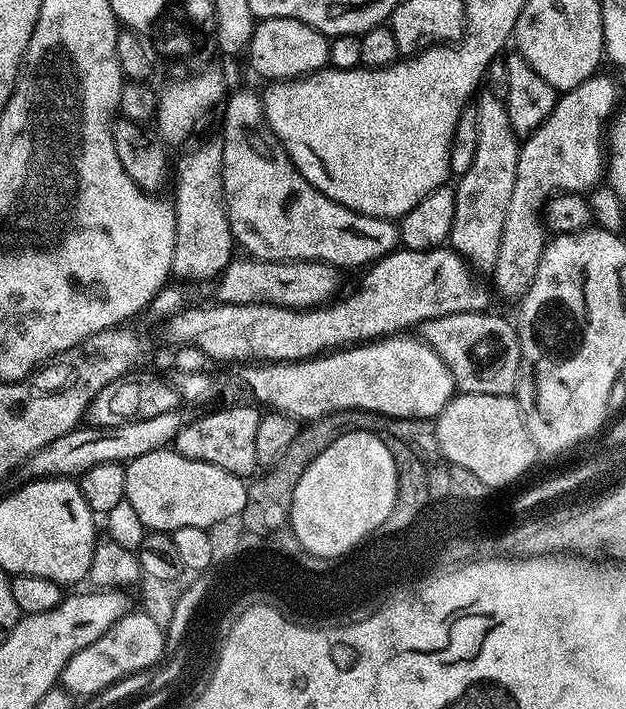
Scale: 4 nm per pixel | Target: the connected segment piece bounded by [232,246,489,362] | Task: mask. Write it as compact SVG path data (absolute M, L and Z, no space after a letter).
M448 246L428 252L397 250L375 261L349 296L341 295L323 306L279 308L276 304L234 304L232 362L311 360L329 350L412 330L415 324L427 325L441 316L483 312L489 307L488 288L472 270L473 265Z

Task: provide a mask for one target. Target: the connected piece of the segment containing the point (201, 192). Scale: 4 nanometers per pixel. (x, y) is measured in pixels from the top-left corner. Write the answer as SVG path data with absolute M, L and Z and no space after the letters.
M221 137L208 138L206 140L191 141L185 145L179 162L178 170L174 172L174 184L176 180L176 196L172 201L175 218L175 246L172 259L172 273L178 278L190 280L215 279L232 259L232 244L234 237L230 232L228 216L226 214L225 198L222 184L222 160L223 144Z

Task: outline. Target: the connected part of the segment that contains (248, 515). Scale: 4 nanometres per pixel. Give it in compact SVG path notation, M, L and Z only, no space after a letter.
M361 411L330 413L319 420L305 423L299 429L297 437L286 446L284 452L277 458L276 463L263 473L265 476L261 480L253 479L247 485L248 497L242 513L242 526L256 529L256 532L276 532L284 527L284 514L291 514L294 488L298 485L299 478L306 472L306 468L332 442L337 441L344 434L358 430L366 432L371 430L390 438L399 438L401 442L406 442L406 446L410 446L410 450L420 453L420 461L425 466L431 465L431 460L440 456L436 425L431 419L396 419L390 416L381 416L378 413Z

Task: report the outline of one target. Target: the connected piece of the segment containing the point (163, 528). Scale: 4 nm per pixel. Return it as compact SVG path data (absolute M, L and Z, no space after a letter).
M160 448L140 455L125 465L125 498L132 504L140 522L149 531L158 530L164 534L171 534L174 529L182 529L185 526L198 526L208 530L213 524L222 522L222 516L234 515L234 480L236 475L224 470L220 466L206 463L200 466L200 462L188 459L180 455L172 448Z

